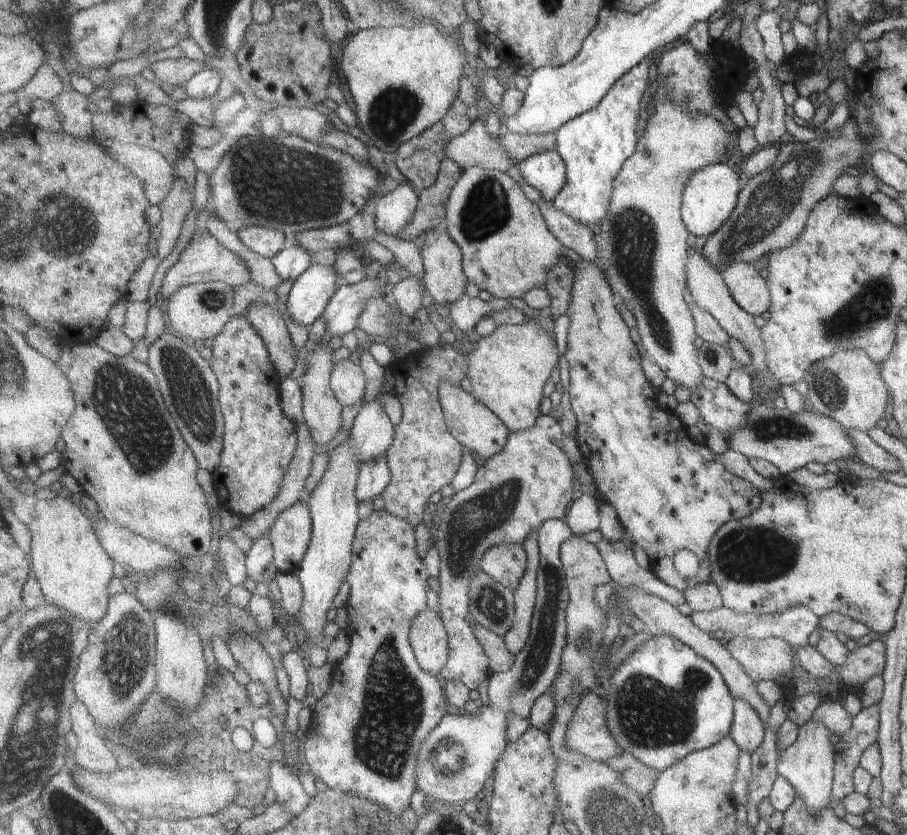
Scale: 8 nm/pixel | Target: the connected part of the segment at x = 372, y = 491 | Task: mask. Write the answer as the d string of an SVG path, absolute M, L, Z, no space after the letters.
M381 456L377 460L369 460L360 468L357 482L357 500L359 504L363 500L373 500L375 496L383 494L393 480L391 468L387 464L387 456Z

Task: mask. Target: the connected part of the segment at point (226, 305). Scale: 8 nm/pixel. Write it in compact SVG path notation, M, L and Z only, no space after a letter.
M219 282L181 286L181 288L173 294L173 297L164 308L167 327L178 336L187 339L190 338L193 341L202 340L203 342L210 343L217 334L225 331L229 320L234 318L233 300L235 300L235 298L233 298L233 296L235 296L235 288Z

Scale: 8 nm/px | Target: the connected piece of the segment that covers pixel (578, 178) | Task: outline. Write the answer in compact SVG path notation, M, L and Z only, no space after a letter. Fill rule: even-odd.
M647 56L639 66L629 70L613 84L613 88L607 92L601 104L597 104L597 108L577 116L557 130L556 150L565 162L567 182L554 202L559 210L573 216L577 222L597 225L603 218L607 218L615 180L638 146L641 100L649 86L651 63L651 56Z

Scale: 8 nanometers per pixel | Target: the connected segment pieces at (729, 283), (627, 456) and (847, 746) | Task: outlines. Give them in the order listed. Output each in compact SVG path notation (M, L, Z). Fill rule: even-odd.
M733 262L720 273L733 300L749 316L761 316L769 308L769 292L764 280L749 264Z
M579 257L575 266L569 263L575 272L570 307L566 312L570 327L564 354L570 373L570 404L578 423L575 440L585 459L593 462L596 488L602 498L617 510L619 521L631 533L634 543L648 555L650 570L662 582L683 592L697 582L708 583L711 576L709 540L716 535L721 524L741 520L757 510L761 502L759 492L749 482L729 474L719 455L711 452L706 445L699 446L689 440L677 415L659 406L658 389L643 372L637 343L633 342L631 330L615 306L618 298L612 286L598 262ZM685 548L689 548L699 562L699 568L691 578L683 578L673 562L673 556Z
M872 705L859 710L852 718L849 730L839 736L833 746L831 798L835 804L853 792L853 770L858 766L863 750L876 744L877 734L877 705Z

